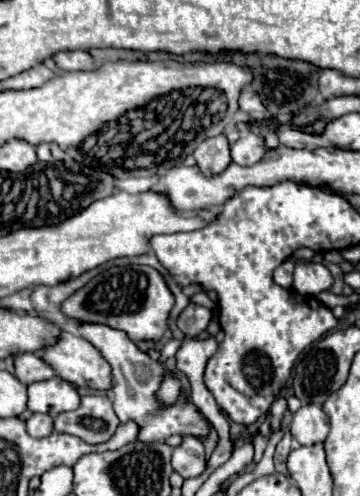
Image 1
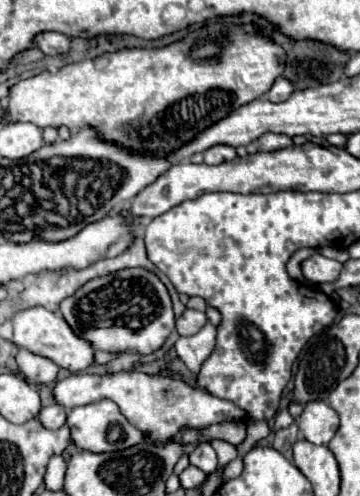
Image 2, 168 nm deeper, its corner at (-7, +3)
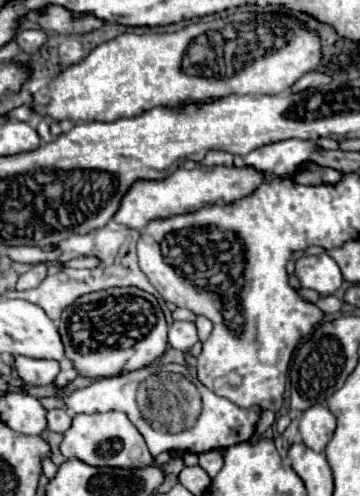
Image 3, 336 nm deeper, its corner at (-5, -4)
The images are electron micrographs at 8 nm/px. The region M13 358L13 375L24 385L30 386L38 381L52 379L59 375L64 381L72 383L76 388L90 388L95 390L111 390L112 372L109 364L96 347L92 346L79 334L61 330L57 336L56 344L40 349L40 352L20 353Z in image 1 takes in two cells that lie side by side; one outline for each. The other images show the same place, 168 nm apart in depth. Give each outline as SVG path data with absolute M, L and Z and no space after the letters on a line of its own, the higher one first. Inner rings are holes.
M61 330L57 336L56 344L40 349L37 355L43 359L52 370L56 372L64 381L72 383L76 388L90 388L95 390L111 390L112 372L109 364L105 362L104 357L96 347L92 346L84 337L79 334L69 333Z
M37 352L20 353L13 358L13 375L24 385L30 386L38 381L52 379L56 372L48 366Z

